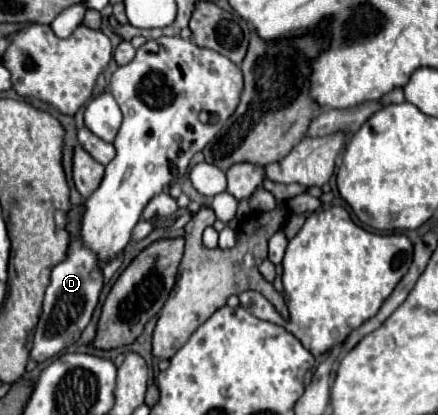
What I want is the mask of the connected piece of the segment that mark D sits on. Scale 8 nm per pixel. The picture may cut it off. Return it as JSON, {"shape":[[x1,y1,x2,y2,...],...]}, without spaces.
{"shape":[[72,205,68,211,66,231,70,233,70,245,68,245,64,261,60,261,50,273,50,285,46,287,46,293,44,293,42,315,36,325,34,345,30,351,30,357,38,363,42,363,50,357,56,357,62,349,70,347,72,343,76,343,80,339,80,333,90,323,92,313,100,299,100,291,104,285,102,265,100,265,98,255,92,249,88,249,80,237,82,213,84,213,84,205]]}

